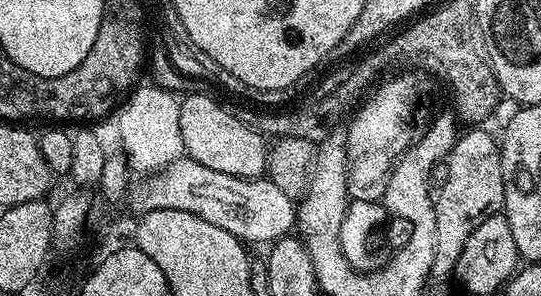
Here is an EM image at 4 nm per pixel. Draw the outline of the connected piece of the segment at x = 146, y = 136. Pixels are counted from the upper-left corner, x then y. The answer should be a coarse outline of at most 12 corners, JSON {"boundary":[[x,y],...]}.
{"boundary":[[136,86],[119,115],[132,172],[184,158],[179,99]]}

